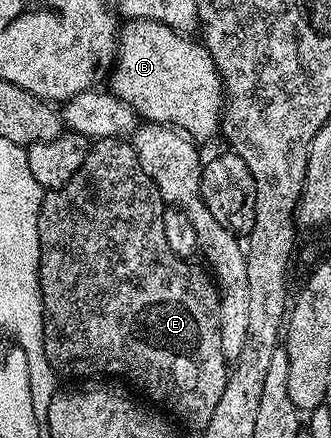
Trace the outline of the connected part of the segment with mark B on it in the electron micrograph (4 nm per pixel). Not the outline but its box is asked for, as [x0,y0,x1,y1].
[109,19,225,141]

